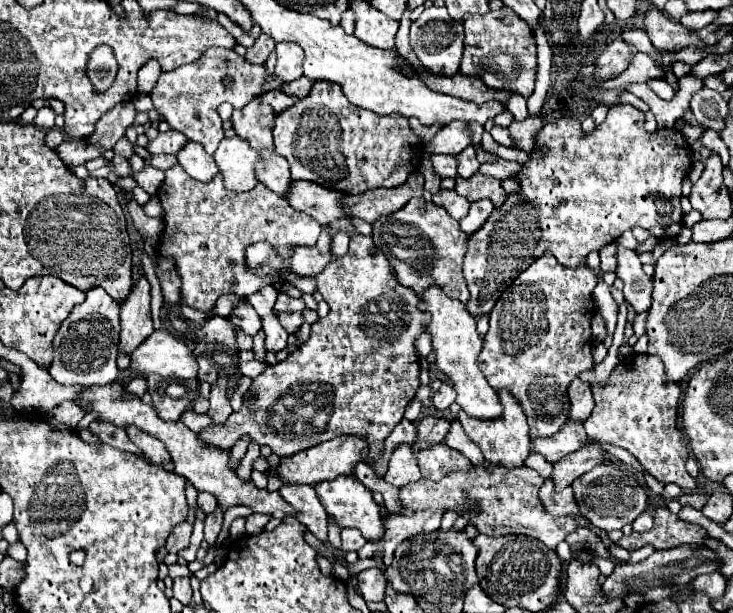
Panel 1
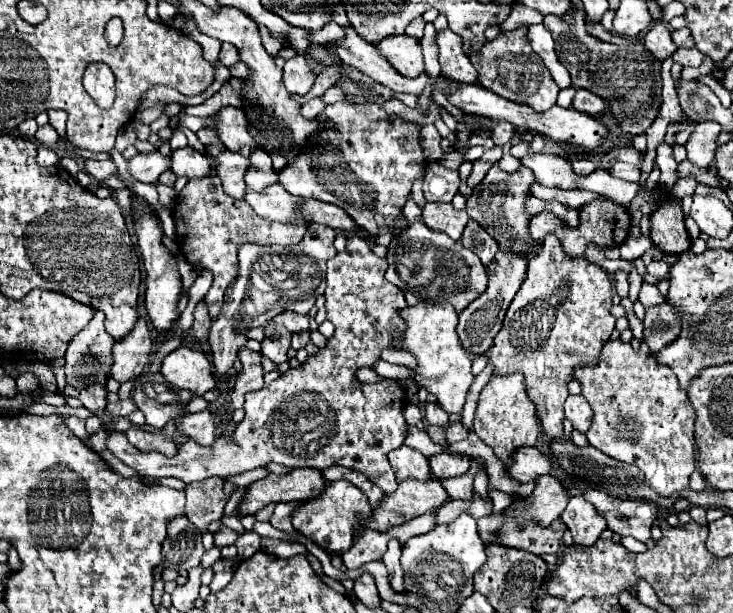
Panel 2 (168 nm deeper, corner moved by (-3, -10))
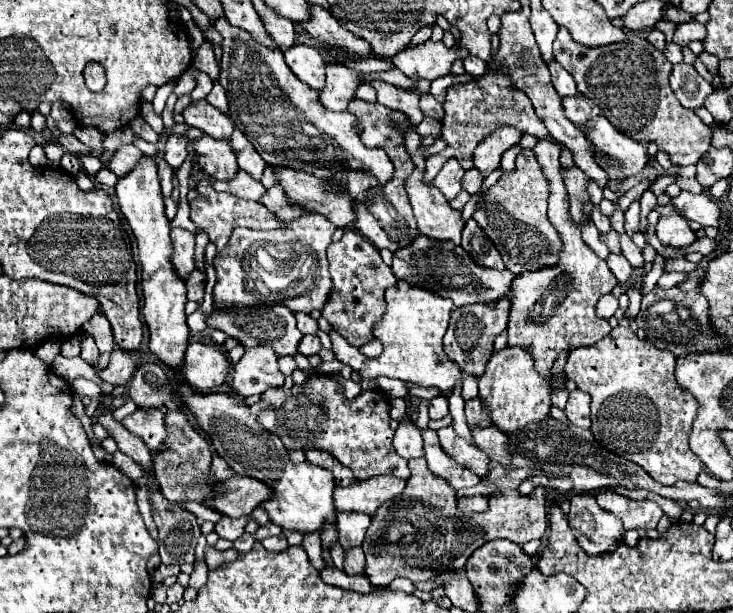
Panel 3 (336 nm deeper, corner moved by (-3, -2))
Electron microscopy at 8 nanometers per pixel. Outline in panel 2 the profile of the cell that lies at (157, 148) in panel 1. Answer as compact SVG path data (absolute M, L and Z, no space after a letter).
M151 151L151 153L137 153L131 161L129 161L129 171L137 181L143 183L153 183L157 181L159 173L167 171L171 167L171 157L163 155L159 151Z

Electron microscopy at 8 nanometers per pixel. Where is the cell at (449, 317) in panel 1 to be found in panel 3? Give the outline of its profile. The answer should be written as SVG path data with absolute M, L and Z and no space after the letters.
M397 281L393 287L389 287L385 291L385 301L387 309L383 317L373 325L373 337L381 341L383 352L377 358L368 359L358 373L369 380L386 376L421 387L433 385L445 393L451 391L463 375L461 369L453 361L449 361L443 351L443 335L449 327L453 303L407 281Z

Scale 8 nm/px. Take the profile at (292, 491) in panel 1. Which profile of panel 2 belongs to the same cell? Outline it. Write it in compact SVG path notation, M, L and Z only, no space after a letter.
M293 501L293 503L277 503L275 513L273 513L273 517L271 517L269 523L271 523L273 527L277 527L278 530L285 531L290 535L295 535L296 531L291 524L291 517L293 517L293 513L295 513L301 505L303 505L301 501Z

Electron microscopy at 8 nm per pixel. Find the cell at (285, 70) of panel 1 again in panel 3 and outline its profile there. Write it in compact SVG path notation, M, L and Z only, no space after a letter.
M293 45L285 53L285 61L289 69L311 89L323 89L325 87L325 59L315 47L307 45Z

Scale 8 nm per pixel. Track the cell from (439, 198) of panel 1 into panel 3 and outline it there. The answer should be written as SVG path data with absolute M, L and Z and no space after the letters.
M415 167L415 171L405 179L405 189L411 199L419 233L437 241L453 241L459 245L463 231L461 213L449 207L447 199L433 183L421 181L421 167Z

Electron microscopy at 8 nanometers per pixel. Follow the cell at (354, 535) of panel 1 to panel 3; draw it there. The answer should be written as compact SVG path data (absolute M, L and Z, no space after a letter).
M337 513L335 515L337 539L343 549L361 545L367 527L369 527L369 515L365 513Z

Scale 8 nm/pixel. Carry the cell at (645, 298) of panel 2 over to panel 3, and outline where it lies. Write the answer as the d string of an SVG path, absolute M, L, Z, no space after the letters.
M665 273L661 279L659 279L659 287L661 289L671 289L671 287L677 287L677 285L681 285L683 281L687 281L689 279L689 275L687 273Z

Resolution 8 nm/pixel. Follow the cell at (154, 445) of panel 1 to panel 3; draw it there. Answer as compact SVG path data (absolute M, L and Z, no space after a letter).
M137 409L129 417L125 417L121 423L131 433L139 435L151 451L157 451L157 447L165 439L165 423L163 423L163 413L159 409L153 409L153 411Z

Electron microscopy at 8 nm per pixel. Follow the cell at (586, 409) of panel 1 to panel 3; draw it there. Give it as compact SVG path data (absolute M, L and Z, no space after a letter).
M575 389L571 395L569 395L569 401L567 401L567 407L565 407L565 415L567 419L577 425L577 427L583 427L583 429L589 429L591 427L591 419L589 419L589 395L585 391L579 391Z

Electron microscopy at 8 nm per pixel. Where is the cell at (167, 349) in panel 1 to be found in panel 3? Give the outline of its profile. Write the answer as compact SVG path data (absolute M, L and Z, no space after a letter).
M191 343L187 347L183 377L191 387L199 391L209 391L213 387L219 387L227 381L229 369L231 363L221 349L201 343Z

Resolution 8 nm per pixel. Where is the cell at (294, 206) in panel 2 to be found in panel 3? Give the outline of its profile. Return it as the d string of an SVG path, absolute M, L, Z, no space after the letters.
M237 171L237 175L229 181L219 181L209 177L209 183L213 185L215 191L229 191L241 199L259 201L261 195L265 193L265 187L259 181L255 181L251 175L245 175L245 171Z

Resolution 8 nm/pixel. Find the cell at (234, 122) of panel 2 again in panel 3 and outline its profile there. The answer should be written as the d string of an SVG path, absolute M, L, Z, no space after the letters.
M195 101L183 109L183 119L187 125L201 129L205 135L211 135L213 139L229 139L233 133L233 123L229 115L221 113L207 101Z

